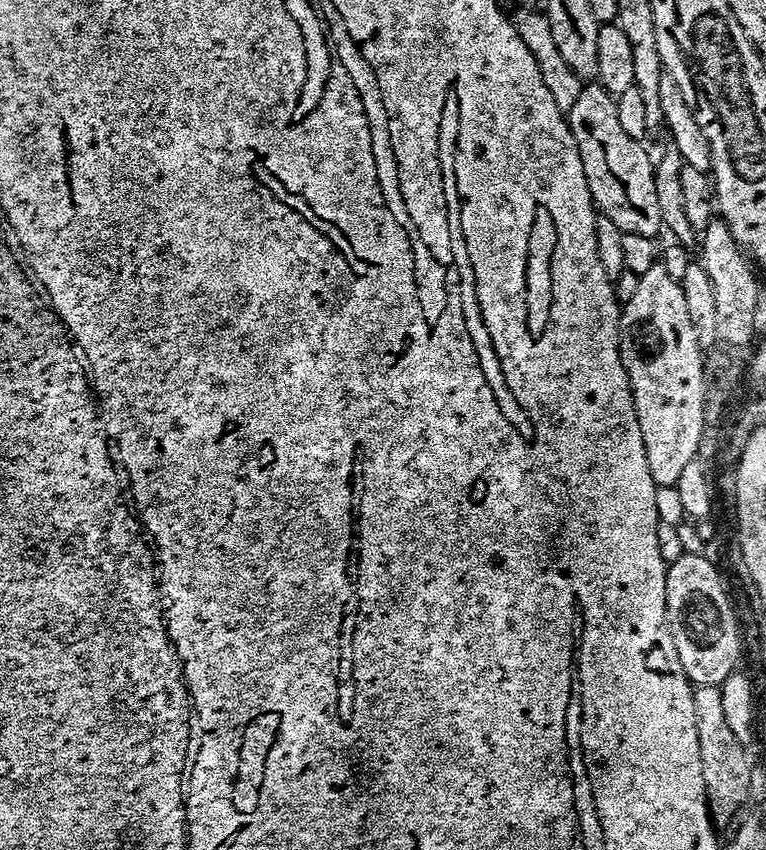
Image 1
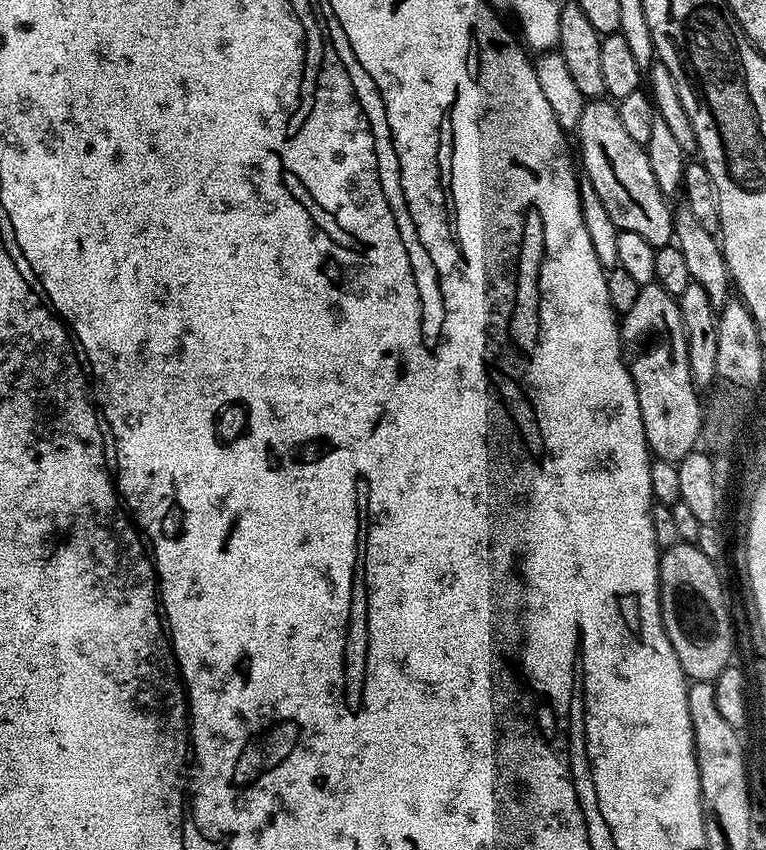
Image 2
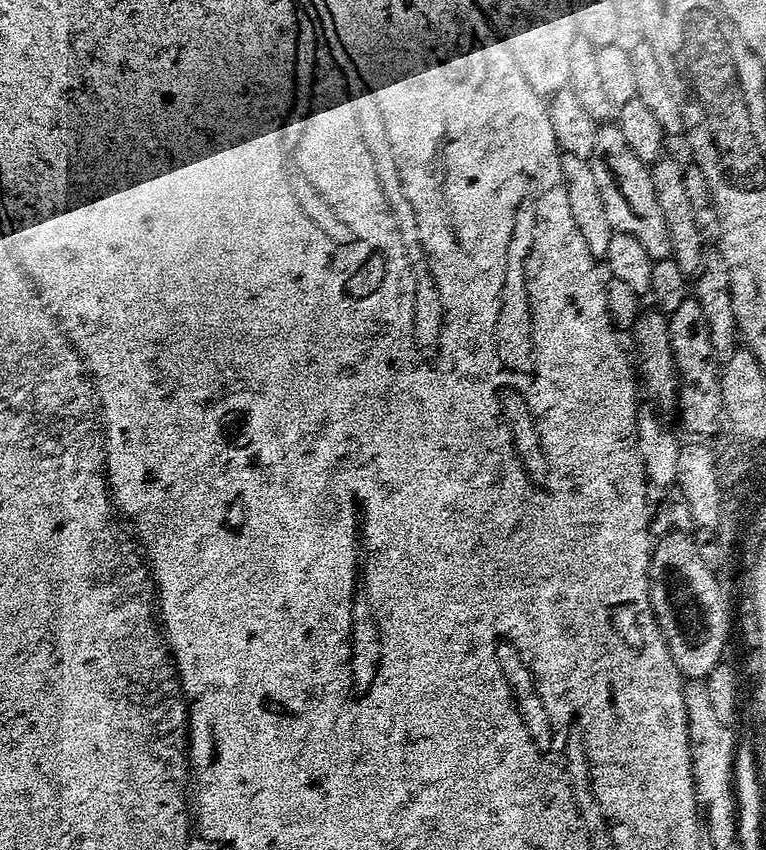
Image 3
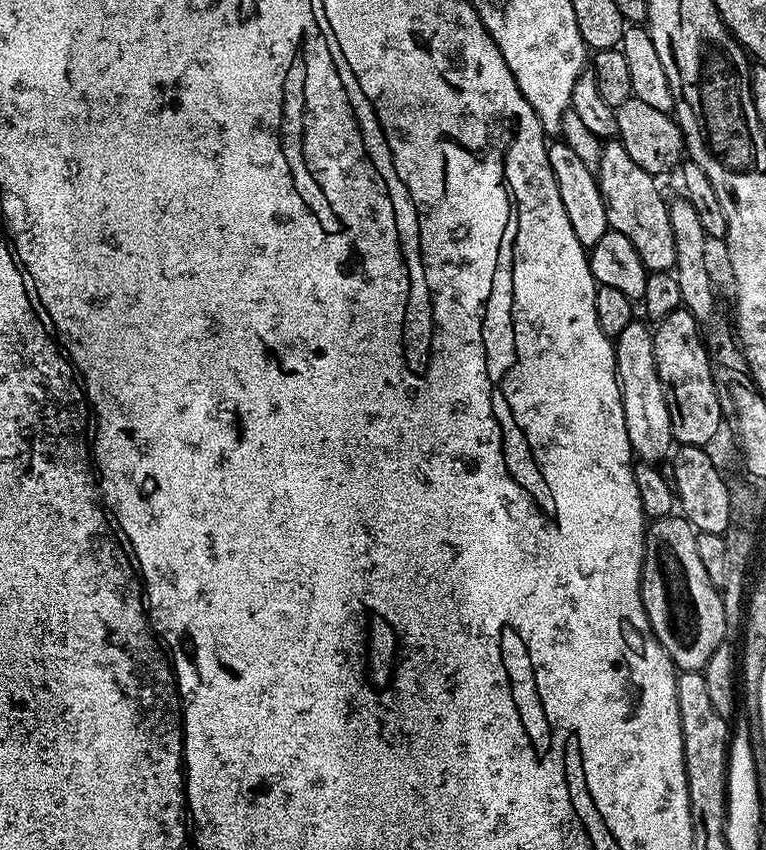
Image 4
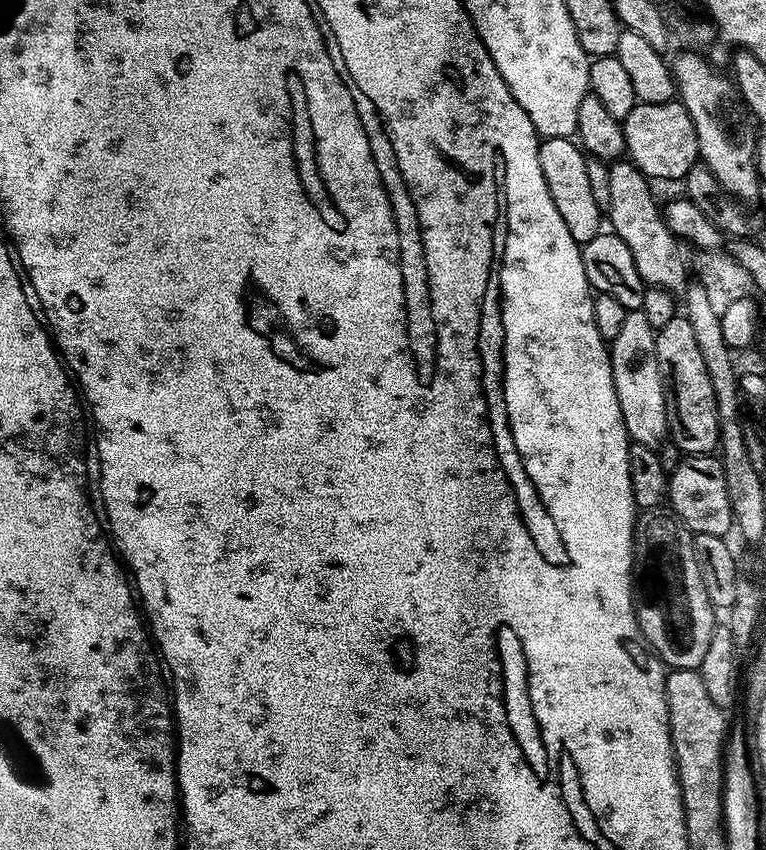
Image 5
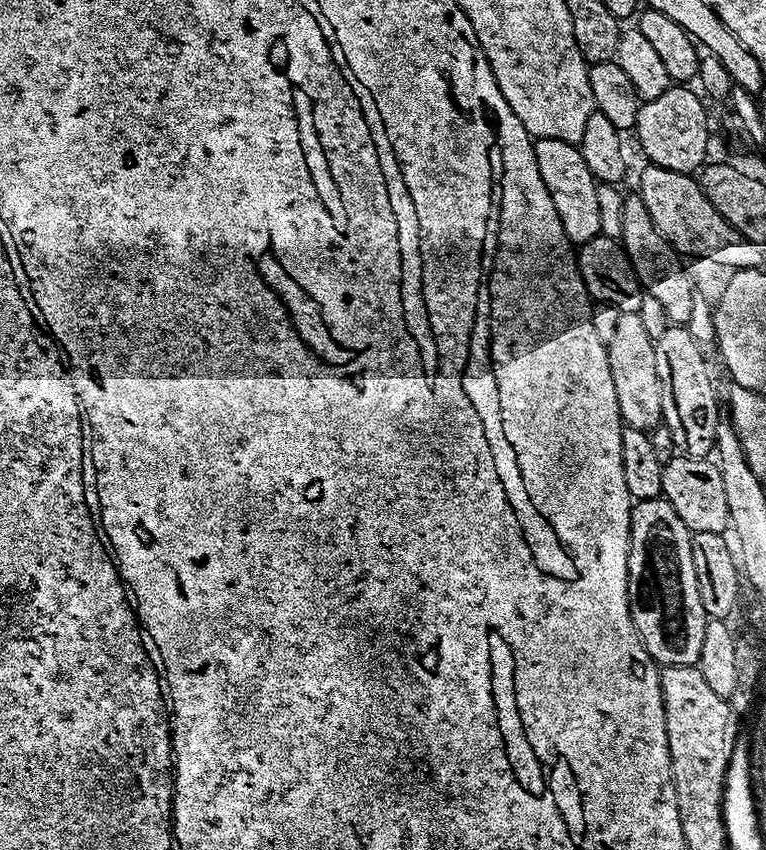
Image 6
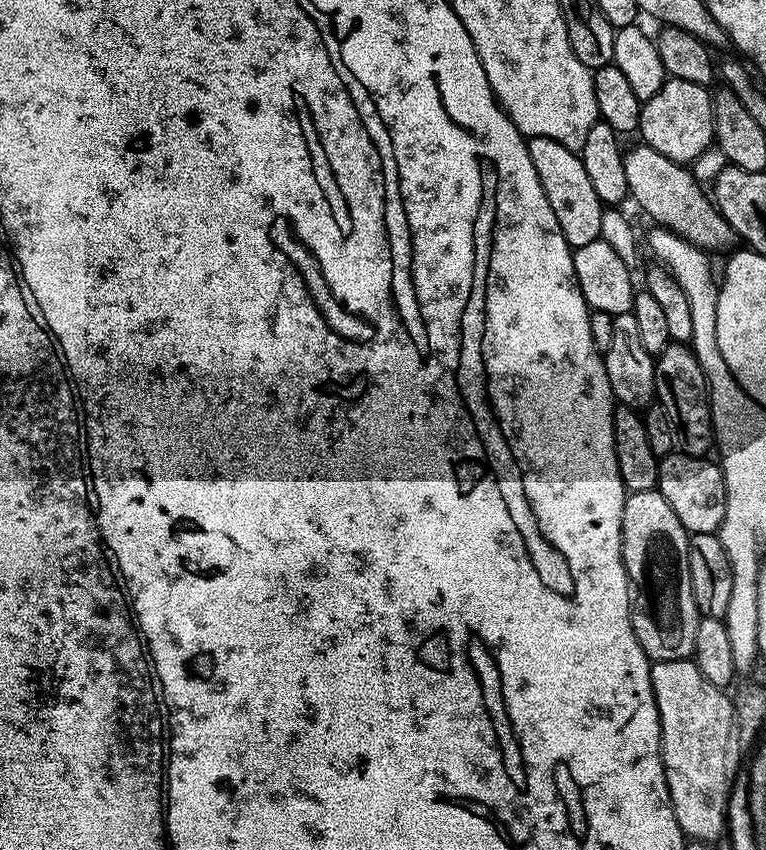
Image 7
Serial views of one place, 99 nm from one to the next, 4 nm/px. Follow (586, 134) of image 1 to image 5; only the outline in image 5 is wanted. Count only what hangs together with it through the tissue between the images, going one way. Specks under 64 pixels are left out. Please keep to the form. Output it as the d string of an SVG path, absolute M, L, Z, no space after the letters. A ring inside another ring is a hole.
M631 162L613 163L608 173L610 206L606 209L606 216L607 219L608 216L612 219L611 231L618 238L622 238L626 246L630 246L630 254L634 254L634 266L638 266L638 274L645 285L664 288L673 294L683 293L690 283L690 277L684 252L680 249L682 241L668 228L661 205L656 205L656 200L652 197L653 185Z

